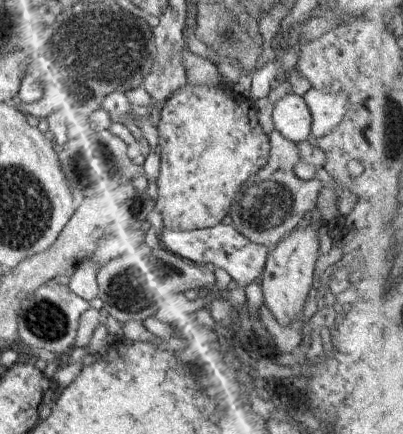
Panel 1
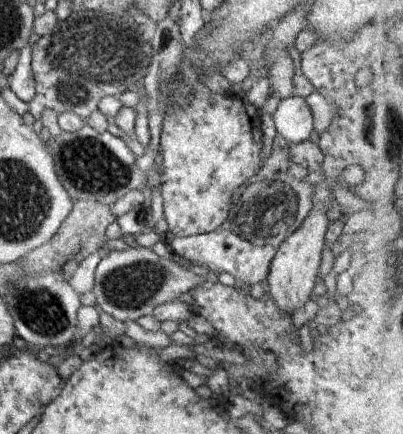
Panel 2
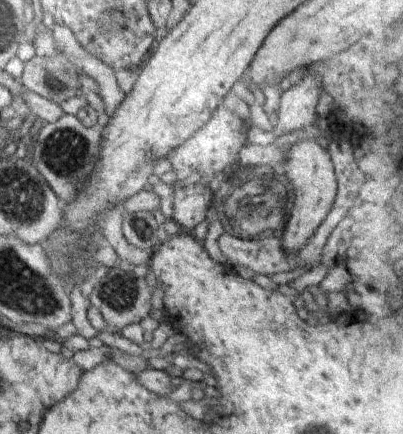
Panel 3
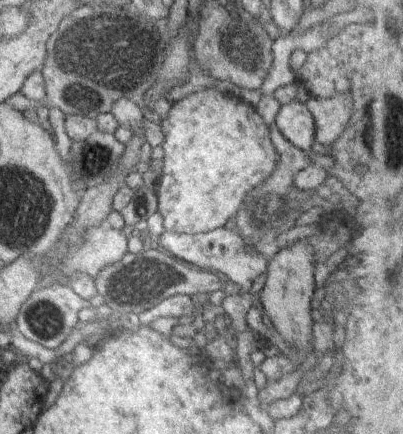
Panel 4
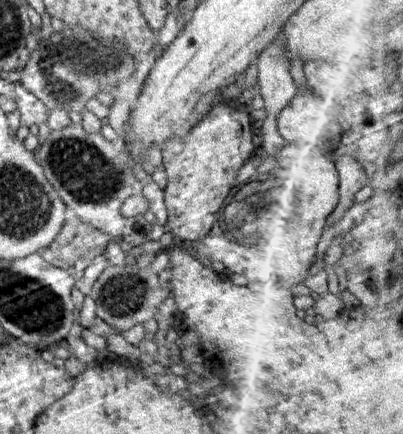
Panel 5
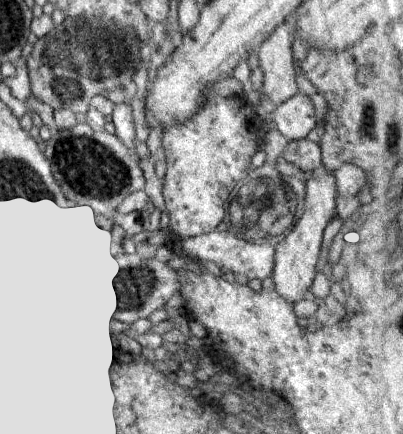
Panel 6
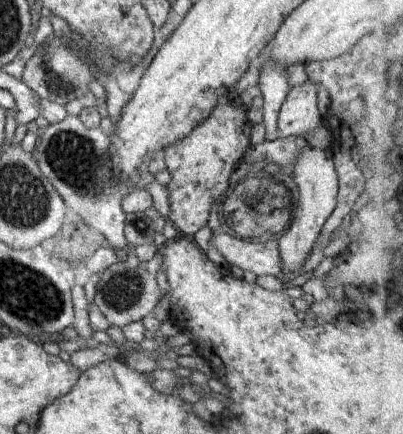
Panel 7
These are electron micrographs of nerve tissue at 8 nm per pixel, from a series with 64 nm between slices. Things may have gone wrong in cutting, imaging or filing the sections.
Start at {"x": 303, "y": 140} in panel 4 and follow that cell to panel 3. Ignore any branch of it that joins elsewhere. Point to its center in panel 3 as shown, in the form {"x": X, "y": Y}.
{"x": 298, "y": 104}

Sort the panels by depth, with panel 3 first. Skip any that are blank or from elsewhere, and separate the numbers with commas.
3, 7, 5, 6, 2, 1, 4

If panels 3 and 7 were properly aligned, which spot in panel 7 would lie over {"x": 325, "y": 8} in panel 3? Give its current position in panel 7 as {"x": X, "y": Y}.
{"x": 325, "y": 8}

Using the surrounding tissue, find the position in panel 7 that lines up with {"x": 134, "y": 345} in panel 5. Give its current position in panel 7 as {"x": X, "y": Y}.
{"x": 135, "y": 340}

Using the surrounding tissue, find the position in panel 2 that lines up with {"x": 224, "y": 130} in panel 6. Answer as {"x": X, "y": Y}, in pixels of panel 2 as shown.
{"x": 224, "y": 130}

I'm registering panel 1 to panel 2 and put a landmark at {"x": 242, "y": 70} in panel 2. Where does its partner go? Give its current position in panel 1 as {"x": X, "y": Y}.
{"x": 240, "y": 66}

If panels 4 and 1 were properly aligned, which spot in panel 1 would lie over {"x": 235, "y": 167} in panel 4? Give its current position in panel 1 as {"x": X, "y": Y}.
{"x": 233, "y": 163}

